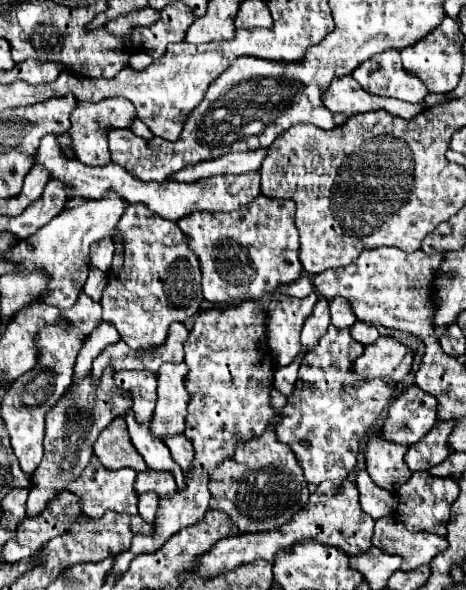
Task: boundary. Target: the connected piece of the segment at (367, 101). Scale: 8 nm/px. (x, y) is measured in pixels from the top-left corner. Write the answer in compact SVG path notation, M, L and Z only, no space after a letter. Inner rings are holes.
M352 76L334 78L330 88L324 92L324 106L334 114L342 112L346 116L372 110L386 110L404 120L414 118L424 108L424 104L408 104L394 98L378 98L374 94L368 94L362 90L362 86L358 86L358 82Z

